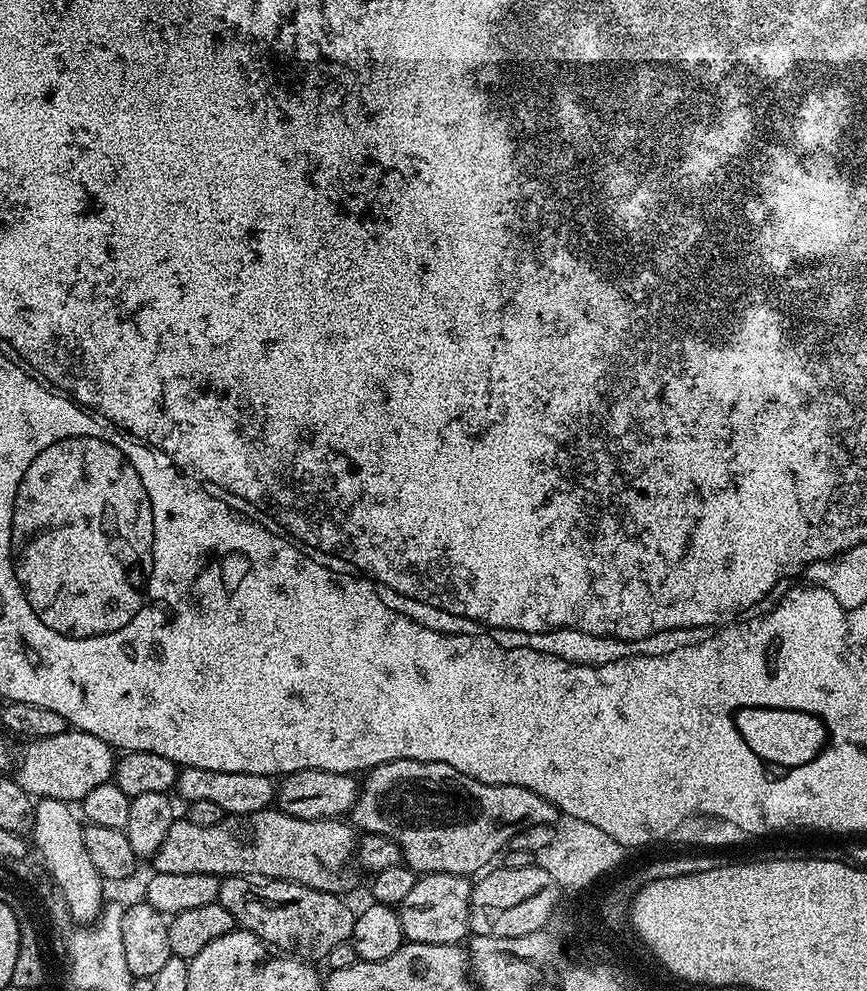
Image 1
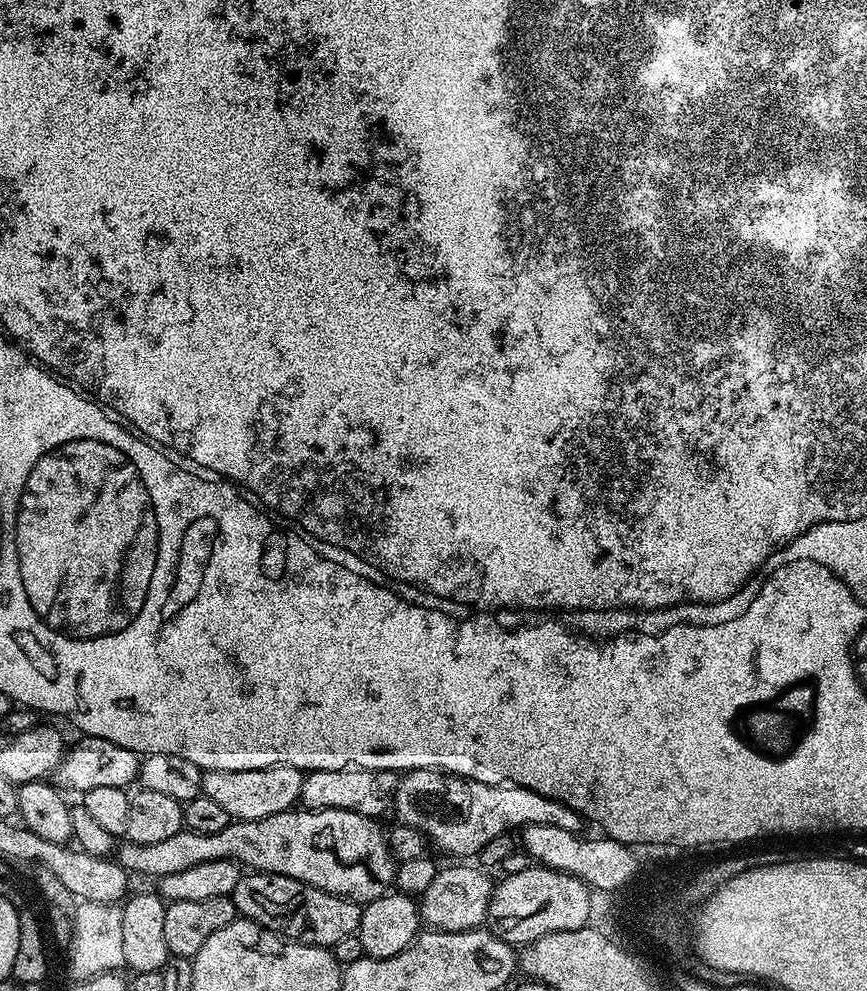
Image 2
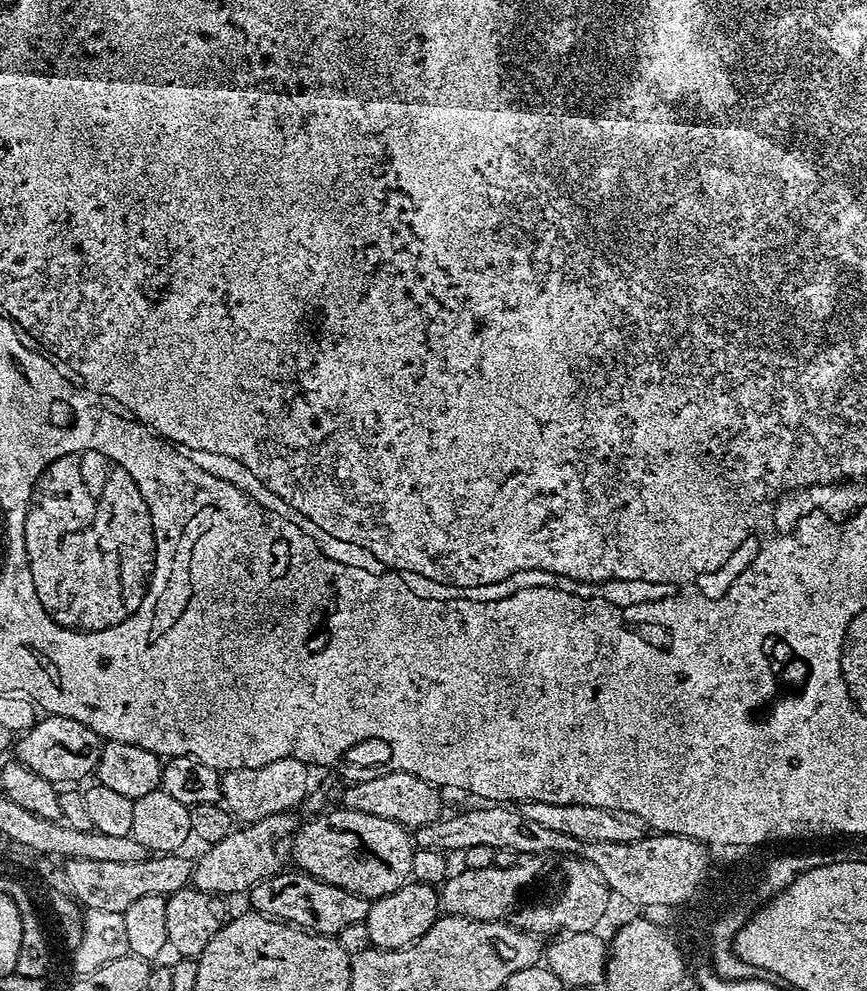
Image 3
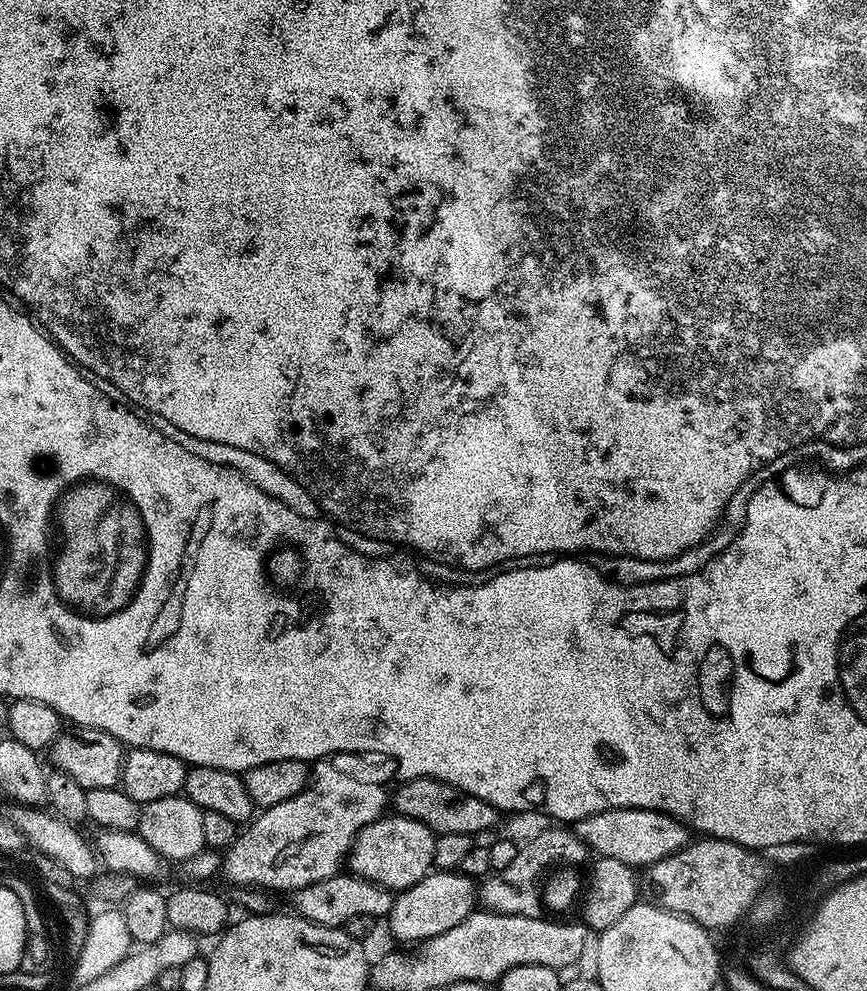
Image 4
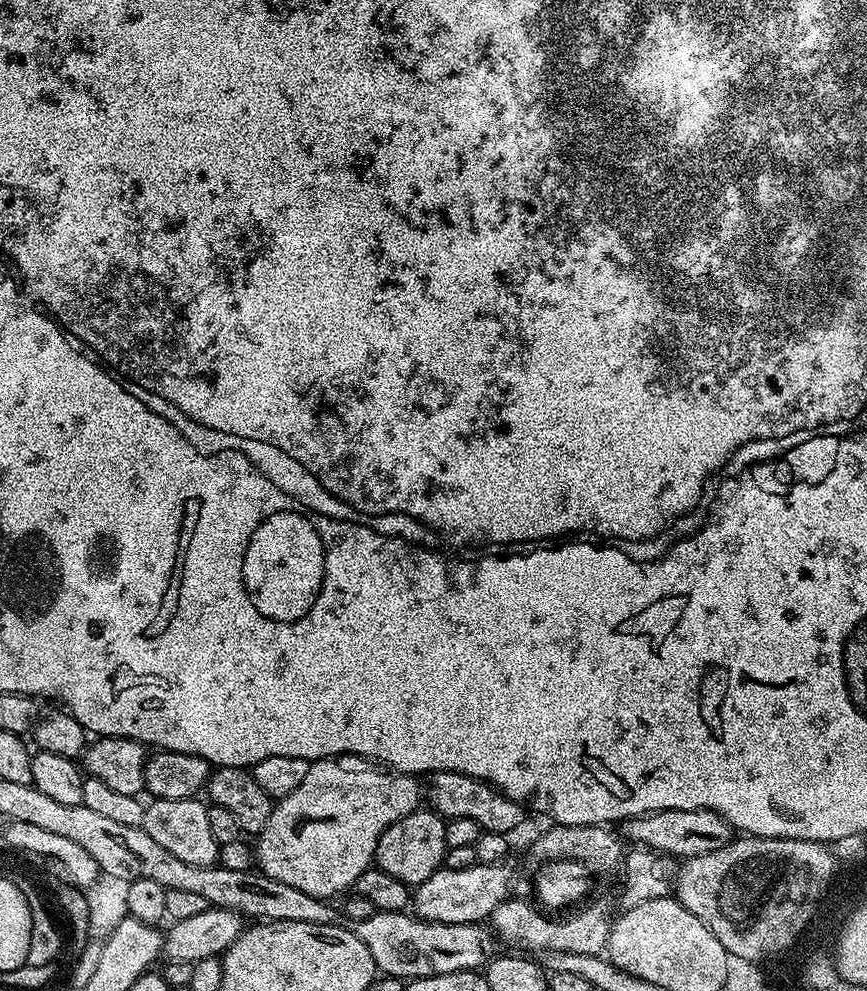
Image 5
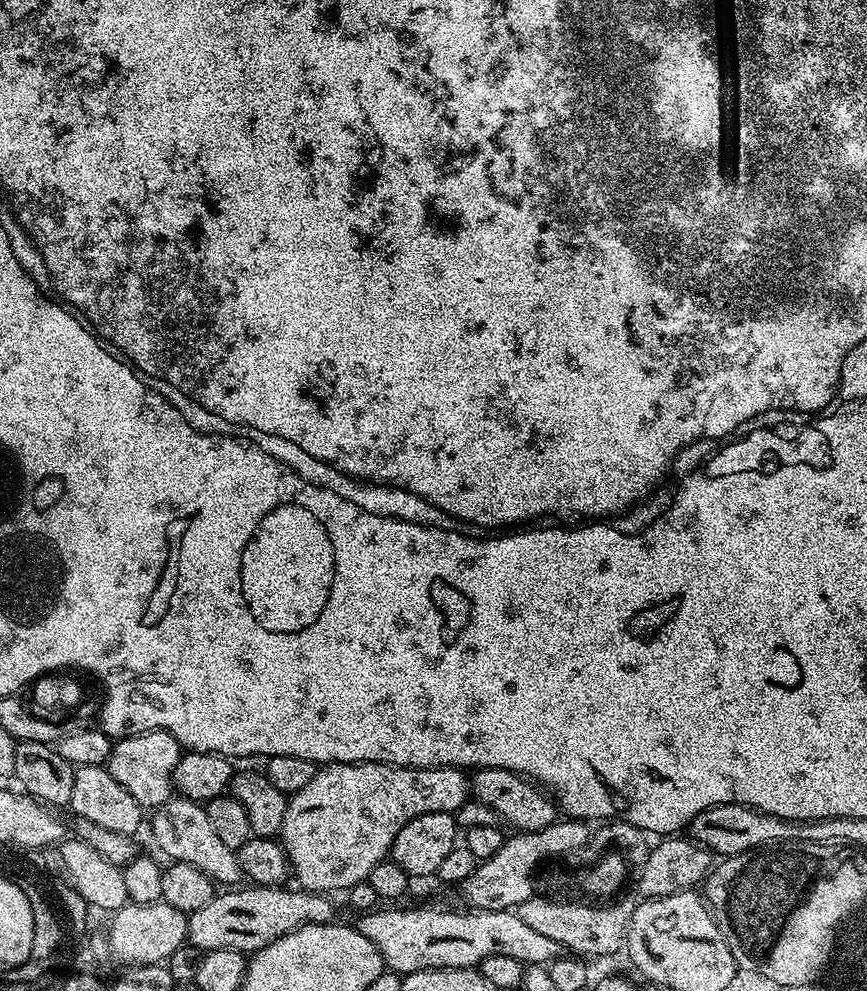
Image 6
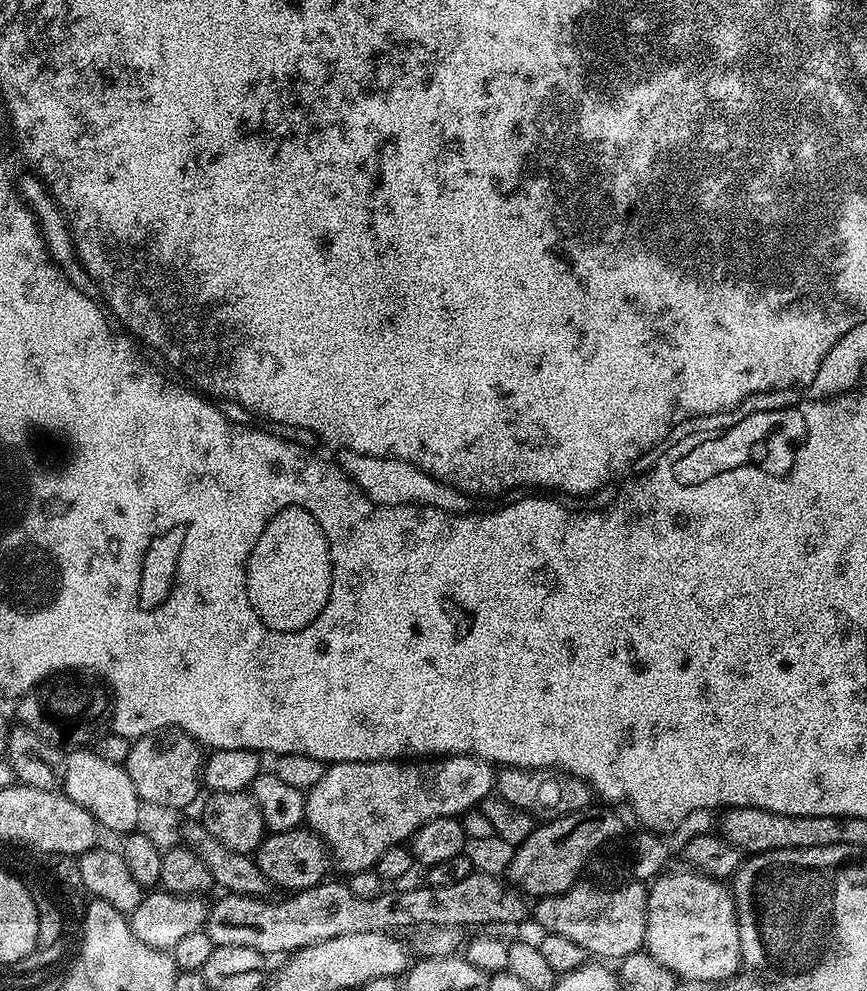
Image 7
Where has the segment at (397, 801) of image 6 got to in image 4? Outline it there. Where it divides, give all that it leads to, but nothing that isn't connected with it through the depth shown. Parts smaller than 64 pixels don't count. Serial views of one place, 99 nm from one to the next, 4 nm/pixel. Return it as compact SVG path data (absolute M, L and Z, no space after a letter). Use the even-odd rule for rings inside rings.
M327 759L317 760L311 765L308 785L301 792L294 794L294 798L286 798L286 802L278 802L278 806L263 809L237 835L233 844L223 849L222 876L241 889L277 888L285 894L291 894L297 888L305 888L314 882L322 882L337 875L345 867L354 838L367 824L385 815L387 808L384 807L387 804L389 807L389 789L387 792L380 784L367 784L366 781L335 768Z

